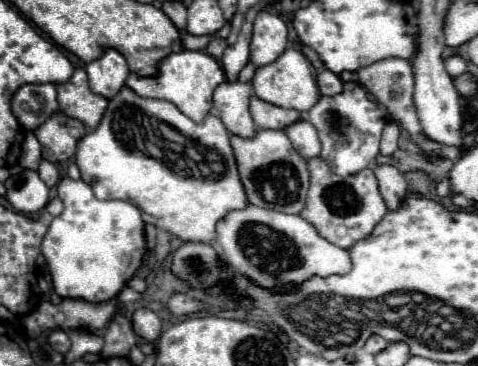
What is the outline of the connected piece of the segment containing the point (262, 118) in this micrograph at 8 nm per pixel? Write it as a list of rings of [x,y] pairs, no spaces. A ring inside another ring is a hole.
[[[253,96],[251,98],[251,116],[253,116],[257,128],[285,130],[287,126],[291,126],[293,122],[297,122],[301,118],[301,112],[289,110],[289,108],[279,108],[279,106],[273,106],[273,104],[263,102]]]

